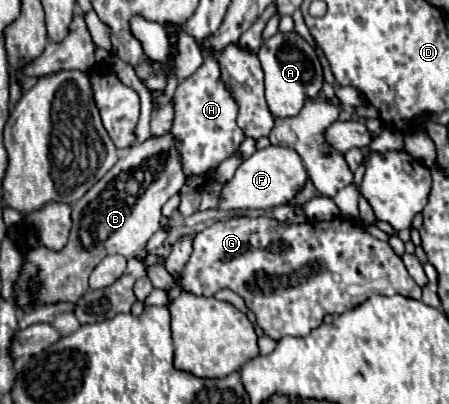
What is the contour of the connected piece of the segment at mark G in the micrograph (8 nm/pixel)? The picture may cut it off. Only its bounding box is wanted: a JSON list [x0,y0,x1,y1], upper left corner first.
[178,217,422,341]

